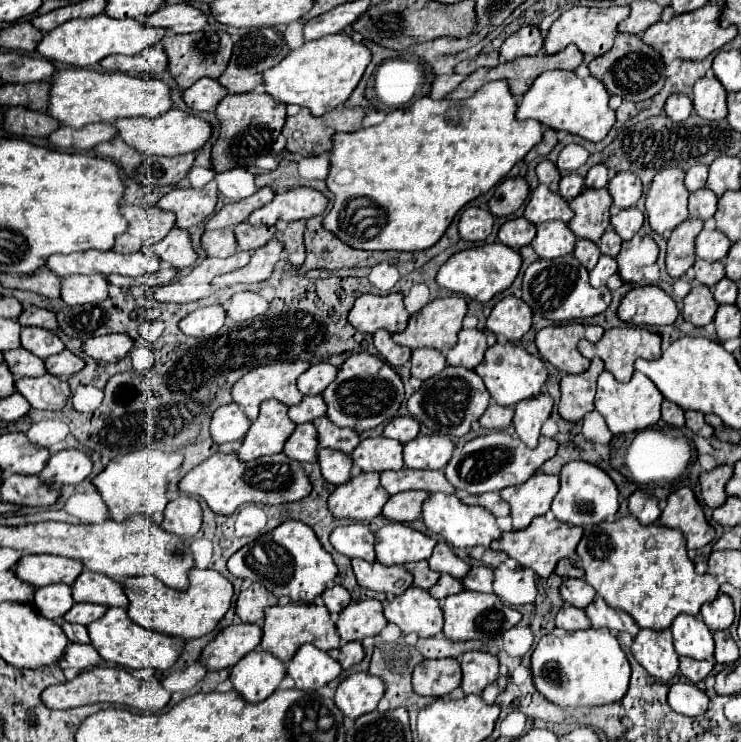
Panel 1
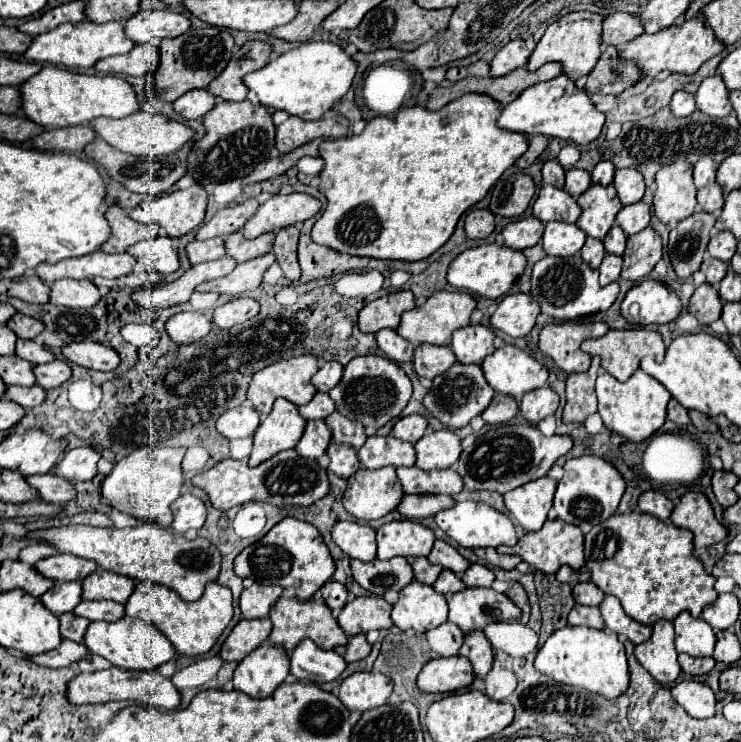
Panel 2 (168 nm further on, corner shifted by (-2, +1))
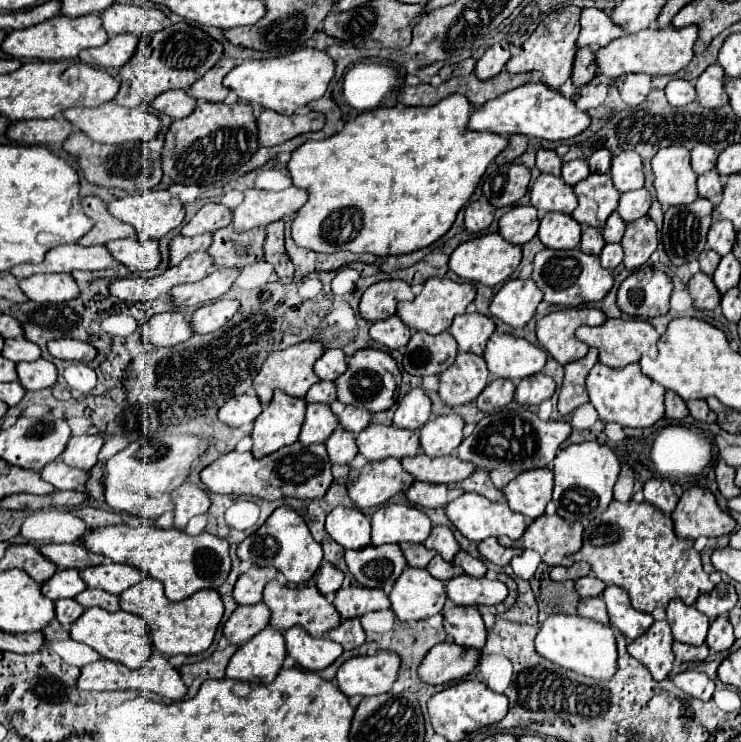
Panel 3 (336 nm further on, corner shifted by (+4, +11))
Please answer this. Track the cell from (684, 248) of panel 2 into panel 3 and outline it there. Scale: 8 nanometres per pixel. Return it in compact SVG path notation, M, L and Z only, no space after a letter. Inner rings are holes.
M696 199L686 207L670 207L664 213L662 243L672 265L684 265L696 259L706 245L714 205L708 199Z

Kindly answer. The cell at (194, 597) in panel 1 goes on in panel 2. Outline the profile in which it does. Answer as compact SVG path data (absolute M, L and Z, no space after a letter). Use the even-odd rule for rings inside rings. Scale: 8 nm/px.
M140 581L136 583L134 593L126 601L126 615L156 625L172 641L178 655L190 655L190 657L204 655L212 649L212 645L218 641L218 637L222 635L222 631L226 629L226 625L234 615L232 593L220 583L208 583L204 595L198 601L186 603L172 589L164 585Z

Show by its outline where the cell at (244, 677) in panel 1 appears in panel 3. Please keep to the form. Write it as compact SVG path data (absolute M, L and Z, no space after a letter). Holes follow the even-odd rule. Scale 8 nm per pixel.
M266 627L248 643L238 647L226 667L226 677L248 683L272 683L282 669L284 657L286 643L282 633Z

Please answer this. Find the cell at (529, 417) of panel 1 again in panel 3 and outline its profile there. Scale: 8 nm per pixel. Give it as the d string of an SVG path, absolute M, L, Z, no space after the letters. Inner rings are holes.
M536 373L532 377L526 377L522 381L518 381L516 385L516 401L522 407L536 407L542 401L550 399L554 395L554 379L544 375L544 373Z

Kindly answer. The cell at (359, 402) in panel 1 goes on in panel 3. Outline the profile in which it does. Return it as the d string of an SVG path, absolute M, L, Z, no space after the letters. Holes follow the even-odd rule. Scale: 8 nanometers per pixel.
M358 349L350 359L348 359L348 369L344 375L340 375L334 385L338 389L338 401L354 407L364 407L370 413L380 413L390 409L398 401L398 389L402 383L402 373L396 365L396 361L380 351L380 349Z

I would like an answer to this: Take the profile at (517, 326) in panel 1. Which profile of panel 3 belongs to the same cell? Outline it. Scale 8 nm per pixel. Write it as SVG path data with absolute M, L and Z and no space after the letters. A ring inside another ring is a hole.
M510 279L502 285L490 303L490 315L502 319L510 327L524 327L536 313L542 291L532 279Z

